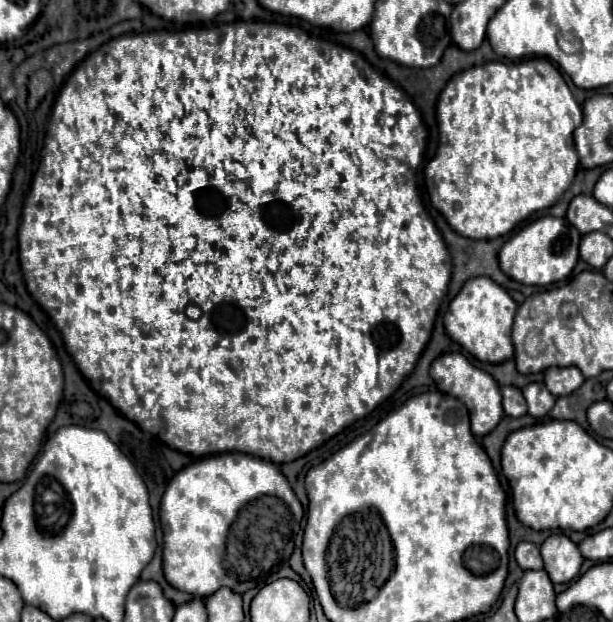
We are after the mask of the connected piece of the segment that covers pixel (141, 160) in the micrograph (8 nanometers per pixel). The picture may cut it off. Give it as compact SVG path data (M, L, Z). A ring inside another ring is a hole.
M235 21L235 23L221 25L221 35L219 35L217 27L195 27L195 29L175 31L175 33L147 31L147 33L139 33L139 35L115 37L115 39L103 43L97 51L89 53L71 71L71 75L67 77L67 81L53 105L51 123L49 123L47 135L45 135L45 149L42 150L39 167L27 195L23 207L23 219L19 225L19 259L21 259L21 271L25 277L27 289L33 295L33 299L49 313L53 323L63 333L63 341L65 341L69 355L73 357L73 361L79 367L79 371L83 373L83 377L91 383L91 387L99 395L103 395L115 409L125 413L127 419L137 423L141 429L153 433L169 447L173 447L181 453L193 455L193 457L241 451L241 453L249 453L249 455L255 455L261 459L269 459L273 463L295 461L295 459L307 455L309 451L317 449L325 441L329 441L333 435L337 435L351 423L369 415L381 401L385 401L391 393L395 393L399 389L399 385L403 383L403 379L413 371L419 355L423 353L423 349L429 341L439 305L447 293L453 265L451 265L451 255L447 251L447 245L445 245L441 233L437 231L435 223L427 215L427 211L417 195L417 187L413 185L415 171L421 165L421 155L423 155L425 143L427 143L427 131L423 127L421 113L399 85L395 85L385 75L377 73L361 53L355 53L355 51L335 45L331 41L315 39L301 27L289 27L289 25L267 23L267 21ZM271 203L279 203L277 207L287 207L287 209L261 209L261 207L273 207ZM187 305L197 305L203 311L203 315L197 321L191 321L185 315Z

